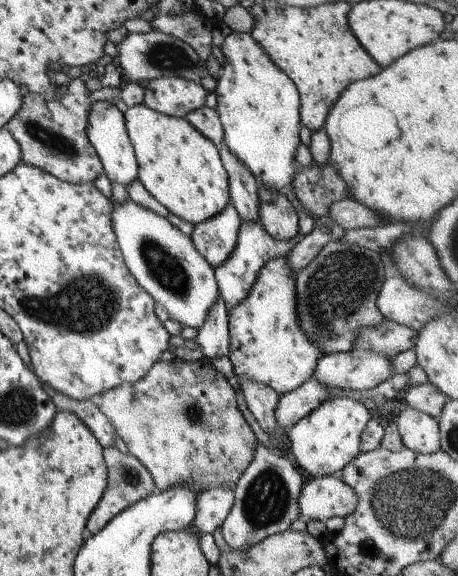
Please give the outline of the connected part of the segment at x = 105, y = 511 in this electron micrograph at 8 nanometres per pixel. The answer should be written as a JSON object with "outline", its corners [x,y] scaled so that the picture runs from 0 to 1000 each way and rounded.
{"outline":[[[251,773],[223,780],[229,814],[234,819],[231,844],[214,875],[201,884],[186,910],[186,931],[210,927],[242,899],[290,877],[297,870],[325,863],[341,852],[328,821],[277,785],[262,785]]]}

